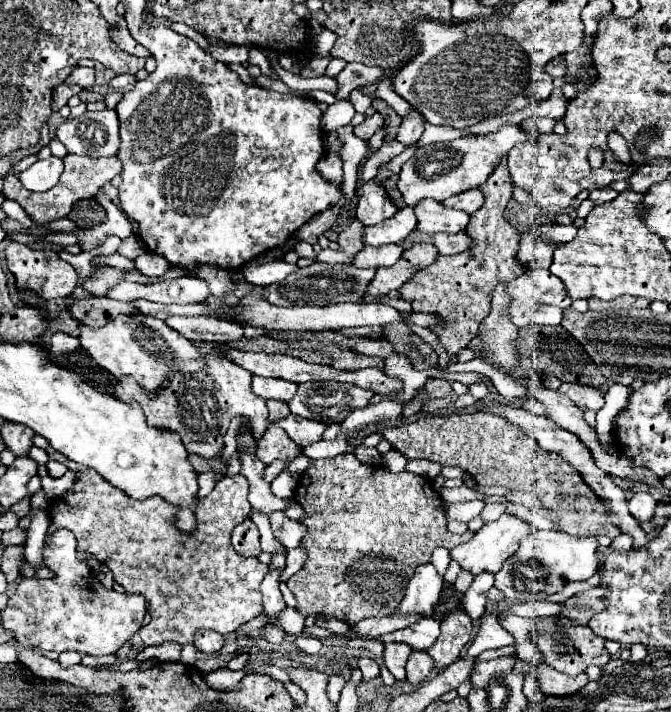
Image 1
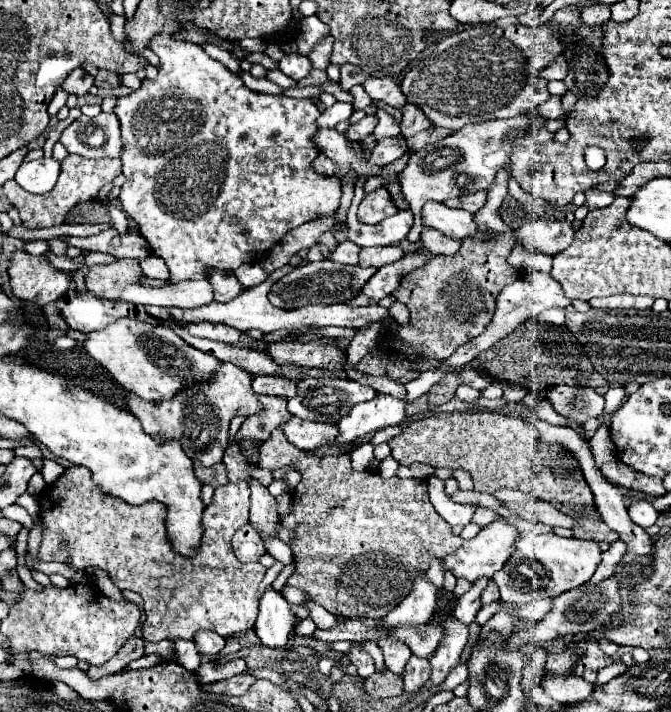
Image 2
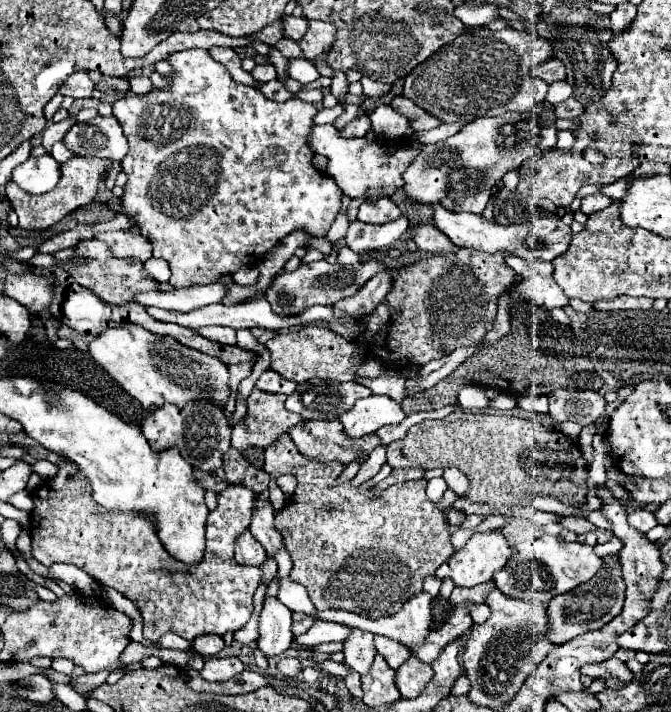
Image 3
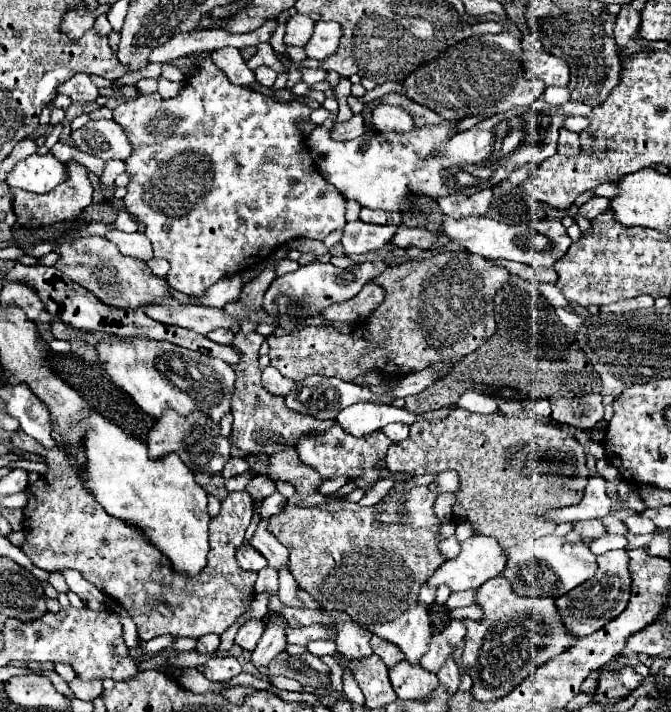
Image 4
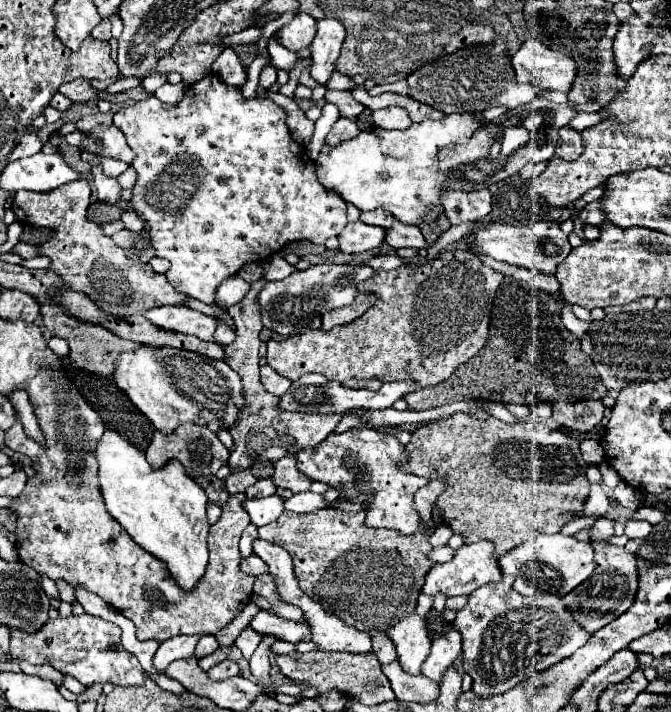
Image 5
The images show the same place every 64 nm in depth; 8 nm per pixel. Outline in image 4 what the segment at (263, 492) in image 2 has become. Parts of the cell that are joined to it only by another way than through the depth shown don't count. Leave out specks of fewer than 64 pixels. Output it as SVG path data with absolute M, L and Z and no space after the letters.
M260 520L258 524L258 530L254 534L254 538L250 540L250 546L256 548L266 560L268 560L268 566L274 568L276 572L284 566L288 566L288 550L278 542L278 538L274 538L268 530L268 520Z

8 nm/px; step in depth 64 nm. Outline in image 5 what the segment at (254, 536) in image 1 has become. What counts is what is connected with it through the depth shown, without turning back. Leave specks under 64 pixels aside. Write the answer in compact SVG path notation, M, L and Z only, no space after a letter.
M252 554L252 556L246 558L246 560L242 560L240 568L242 568L244 574L250 574L250 576L262 576L262 574L268 572L268 570L266 570L266 562L262 562L256 554Z

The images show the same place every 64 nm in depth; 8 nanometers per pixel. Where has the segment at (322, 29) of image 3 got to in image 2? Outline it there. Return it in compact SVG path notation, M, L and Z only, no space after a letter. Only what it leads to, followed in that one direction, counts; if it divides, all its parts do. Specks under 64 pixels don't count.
M308 16L308 18L302 18L302 26L300 26L300 32L296 34L296 44L298 44L298 52L302 56L310 56L312 48L330 34L330 28L318 20L316 16Z

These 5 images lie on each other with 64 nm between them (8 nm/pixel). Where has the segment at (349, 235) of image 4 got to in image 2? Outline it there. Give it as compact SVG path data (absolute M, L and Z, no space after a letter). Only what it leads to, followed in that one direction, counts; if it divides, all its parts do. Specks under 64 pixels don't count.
M354 206L348 210L348 238L364 248L364 246L394 246L400 240L406 238L408 230L412 228L412 212L400 210L392 218L386 218L386 222L380 222L376 226L368 226L358 222Z

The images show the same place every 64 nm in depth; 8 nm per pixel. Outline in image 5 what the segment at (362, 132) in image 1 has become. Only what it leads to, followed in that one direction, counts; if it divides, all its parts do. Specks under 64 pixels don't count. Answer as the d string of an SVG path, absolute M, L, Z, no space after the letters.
M338 118L334 122L334 126L332 126L332 130L328 132L326 142L330 146L338 146L340 142L346 142L346 140L358 136L358 134L360 134L360 128L358 128L358 124L356 124L354 118Z

